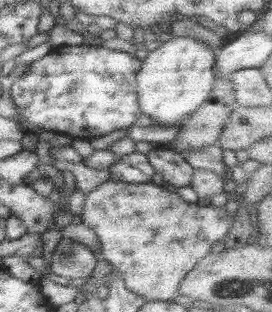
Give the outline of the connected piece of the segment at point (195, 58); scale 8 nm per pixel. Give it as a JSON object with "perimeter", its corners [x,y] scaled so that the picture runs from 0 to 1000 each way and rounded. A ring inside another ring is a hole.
{"perimeter":[[[629,119],[551,167],[533,167],[500,231],[500,321],[511,365],[581,404],[665,401],[768,304],[790,244],[790,176],[717,122]]]}

